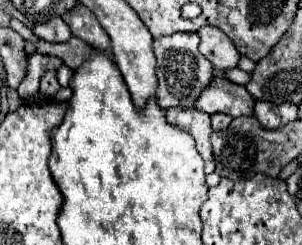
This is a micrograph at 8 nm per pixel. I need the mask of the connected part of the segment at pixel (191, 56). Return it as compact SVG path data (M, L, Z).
M176 32L176 34L160 36L154 40L154 54L158 58L156 76L160 84L156 92L156 102L160 108L164 110L172 106L192 108L200 90L204 90L208 82L212 80L212 64L200 54L198 44L200 44L200 36L188 34L188 32Z

